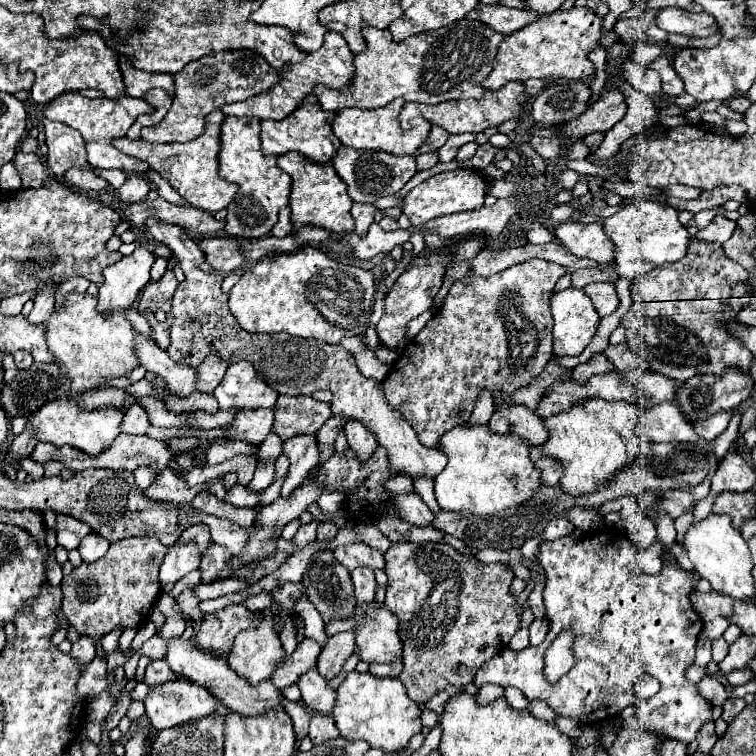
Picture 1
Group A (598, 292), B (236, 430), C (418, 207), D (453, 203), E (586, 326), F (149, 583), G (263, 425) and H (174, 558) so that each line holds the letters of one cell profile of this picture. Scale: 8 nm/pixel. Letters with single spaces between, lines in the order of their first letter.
A
B G
C D
E
F
H

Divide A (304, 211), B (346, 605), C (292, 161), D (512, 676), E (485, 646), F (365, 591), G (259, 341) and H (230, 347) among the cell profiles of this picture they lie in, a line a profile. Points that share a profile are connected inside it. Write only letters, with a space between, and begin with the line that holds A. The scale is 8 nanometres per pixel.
A C
B
D
E
F
G H

